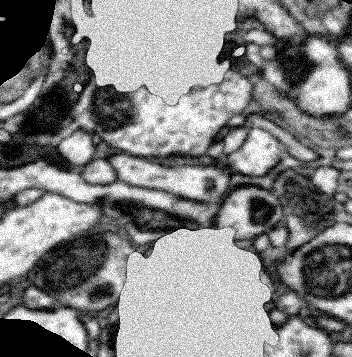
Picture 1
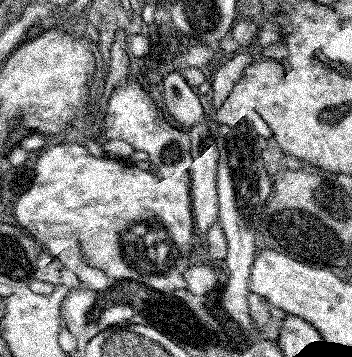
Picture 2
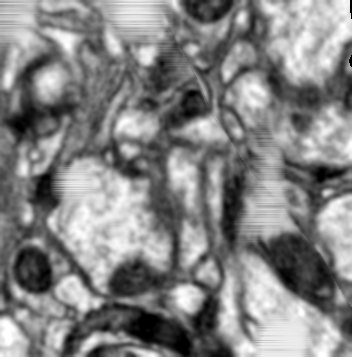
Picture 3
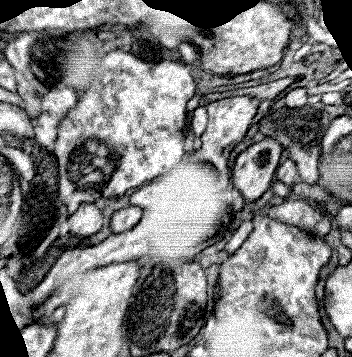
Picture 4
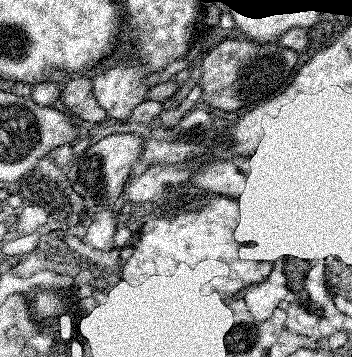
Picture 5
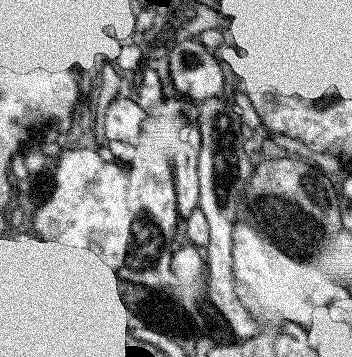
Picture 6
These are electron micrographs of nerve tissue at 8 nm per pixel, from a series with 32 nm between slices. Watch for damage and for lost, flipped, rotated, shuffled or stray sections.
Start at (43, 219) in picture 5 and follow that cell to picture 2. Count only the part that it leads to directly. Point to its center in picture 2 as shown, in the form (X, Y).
(140, 46)

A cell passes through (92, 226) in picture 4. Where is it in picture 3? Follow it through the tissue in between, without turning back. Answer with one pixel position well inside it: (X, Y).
(189, 296)

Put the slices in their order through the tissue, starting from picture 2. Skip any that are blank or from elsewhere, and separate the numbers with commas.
2, 4, 6, 1, 3, 5

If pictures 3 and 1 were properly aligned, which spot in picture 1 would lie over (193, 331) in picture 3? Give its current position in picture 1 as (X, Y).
(44, 138)

